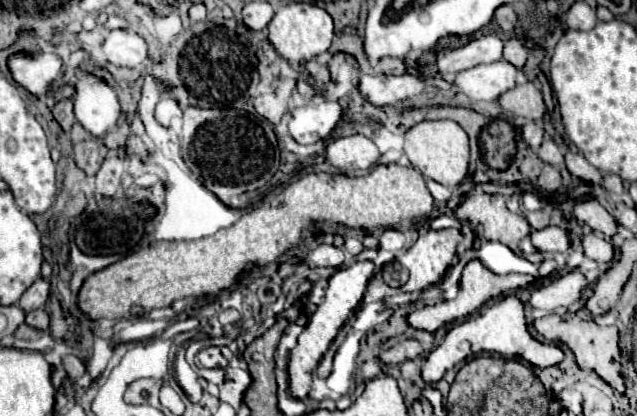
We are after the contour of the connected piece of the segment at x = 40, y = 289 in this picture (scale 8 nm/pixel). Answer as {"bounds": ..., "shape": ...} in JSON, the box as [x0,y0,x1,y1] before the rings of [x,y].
{"bounds":[18,280,50,312],"shape":[[[36,280],[24,294],[22,294],[22,300],[18,302],[18,306],[24,310],[24,312],[32,312],[32,310],[38,310],[38,308],[44,308],[46,300],[48,300],[48,292],[50,292],[50,284],[46,280]]]}

